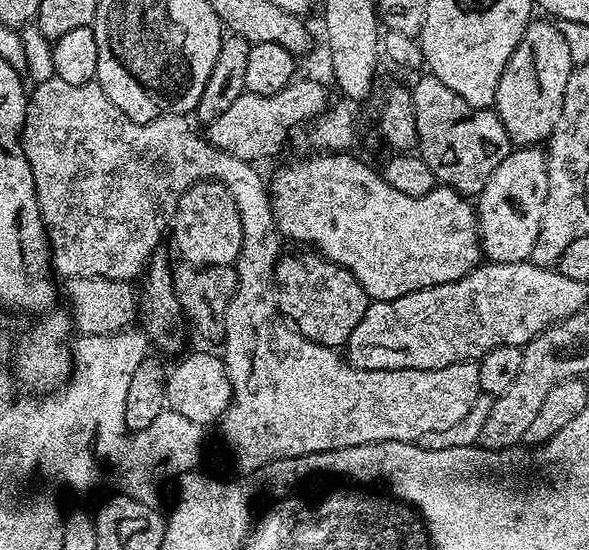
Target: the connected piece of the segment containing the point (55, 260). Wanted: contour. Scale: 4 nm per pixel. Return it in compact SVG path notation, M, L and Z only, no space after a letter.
M49 75L36 86L37 90L30 92L26 102L24 131L21 135L21 145L24 147L24 154L31 165L32 177L35 179L35 191L37 192L37 202L41 218L45 224L45 234L49 237L49 247L51 250L51 264L58 274L62 273L62 278L70 277L98 277L99 279L111 279L112 281L132 282L133 277L140 278L145 272L145 266L149 264L149 258L158 250L161 236L166 236L167 226L170 224L173 212L177 209L179 199L189 190L189 186L198 185L200 181L217 181L223 187L231 191L235 203L241 212L241 226L245 232L245 244L239 247L239 255L235 262L237 270L237 290L227 307L227 315L223 322L223 338L225 337L225 353L223 360L225 370L231 379L233 388L233 402L229 404L229 409L224 413L219 422L221 437L225 440L225 445L229 448L229 453L233 456L233 461L237 464L237 473L244 475L256 473L270 461L280 461L282 457L302 457L303 455L325 455L332 449L346 449L356 445L370 445L376 441L412 441L420 442L421 437L430 434L431 431L447 431L454 423L459 423L471 411L471 407L482 396L479 387L479 367L476 361L460 361L451 367L442 369L388 369L387 371L367 371L357 369L349 364L348 360L337 349L328 349L326 345L315 343L307 339L301 332L294 329L284 317L281 316L281 308L277 305L277 280L275 271L277 263L283 256L283 238L277 231L277 224L273 218L273 203L270 190L267 188L267 181L261 178L261 173L256 164L251 161L244 161L219 147L215 147L204 136L201 137L188 125L185 117L160 117L151 123L135 123L107 99L107 95L101 86L96 83L88 85L72 85L63 83L56 75Z

